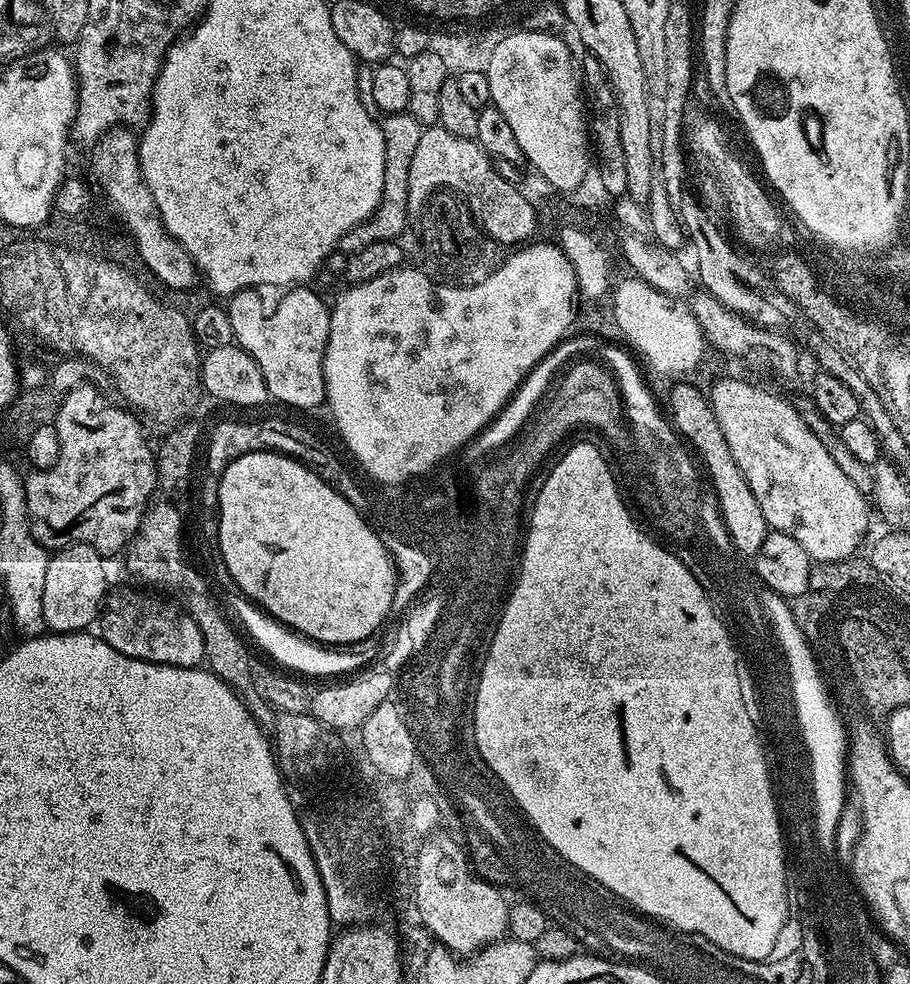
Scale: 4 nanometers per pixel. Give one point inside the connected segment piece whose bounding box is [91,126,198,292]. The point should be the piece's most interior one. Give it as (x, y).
(115, 161)

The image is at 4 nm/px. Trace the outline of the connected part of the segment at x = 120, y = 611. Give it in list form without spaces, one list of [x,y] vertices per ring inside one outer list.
[[[120,588],[117,592],[115,589],[105,599],[98,617],[98,632],[111,648],[135,660],[175,668],[198,668],[205,663],[202,630],[198,630],[192,613],[181,605],[180,608],[132,588]]]

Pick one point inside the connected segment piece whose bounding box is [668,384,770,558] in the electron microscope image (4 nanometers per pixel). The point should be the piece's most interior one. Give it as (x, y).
(692, 416)

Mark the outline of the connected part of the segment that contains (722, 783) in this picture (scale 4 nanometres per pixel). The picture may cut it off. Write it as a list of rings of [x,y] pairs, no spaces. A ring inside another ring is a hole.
[[[556,465],[554,474],[543,477],[540,493],[536,496],[536,505],[530,508],[530,523],[526,529],[526,539],[523,541],[524,559],[520,562],[518,579],[505,603],[504,613],[496,633],[489,646],[488,656],[482,666],[480,681],[477,684],[475,712],[473,725],[476,727],[476,745],[482,758],[490,766],[496,768],[499,776],[504,776],[506,790],[519,798],[520,804],[528,808],[530,822],[538,825],[538,831],[544,832],[544,837],[552,840],[552,845],[560,848],[562,858],[575,862],[578,870],[592,872],[592,876],[604,880],[629,905],[640,904],[637,913],[642,910],[658,913],[660,918],[678,921],[678,926],[684,931],[690,931],[699,936],[705,936],[714,946],[728,951],[732,955],[744,959],[766,961],[768,948],[772,948],[772,940],[776,936],[776,928],[780,928],[780,920],[784,920],[784,887],[780,873],[780,840],[776,840],[776,816],[772,816],[772,800],[768,800],[768,780],[764,780],[764,764],[760,764],[760,748],[756,748],[756,736],[752,736],[752,724],[748,724],[748,716],[744,716],[744,704],[740,704],[740,688],[736,688],[736,668],[732,668],[732,648],[729,648],[729,638],[726,638],[724,624],[712,609],[707,593],[704,592],[694,574],[679,560],[675,551],[669,550],[663,543],[655,544],[647,531],[641,525],[627,520],[624,511],[618,510],[618,501],[610,490],[607,478],[600,480],[556,480],[560,476],[560,468]]]

